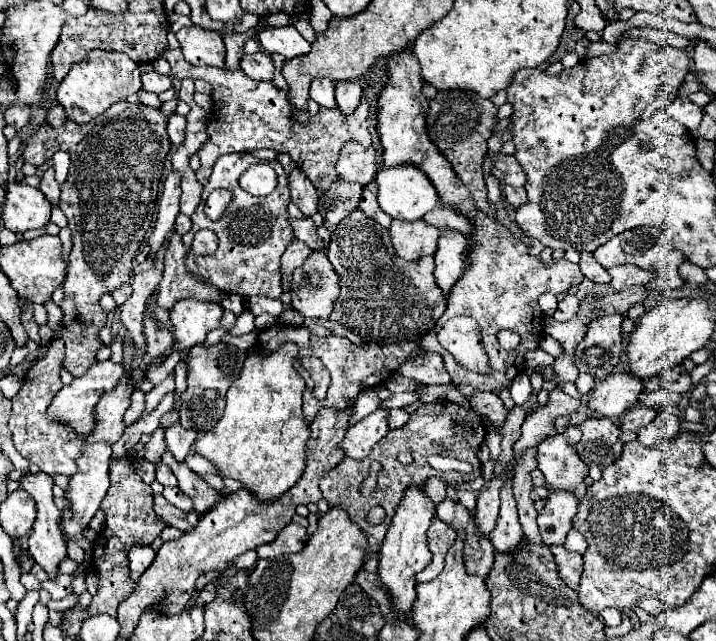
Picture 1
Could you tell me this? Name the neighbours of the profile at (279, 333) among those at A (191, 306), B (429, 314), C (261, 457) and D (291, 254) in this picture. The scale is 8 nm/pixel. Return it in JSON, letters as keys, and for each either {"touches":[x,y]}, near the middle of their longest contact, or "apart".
{"A":"apart","B":{"touches":[394,342]},"C":{"touches":[296,370]},"D":"apart"}

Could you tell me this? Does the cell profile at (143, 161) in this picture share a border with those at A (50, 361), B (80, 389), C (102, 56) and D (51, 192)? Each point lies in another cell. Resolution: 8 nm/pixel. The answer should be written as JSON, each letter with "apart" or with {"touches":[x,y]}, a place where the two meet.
{"A":{"touches":[65,347]},"B":{"touches":[86,371]},"C":{"touches":[94,117]},"D":{"touches":[59,194]}}

